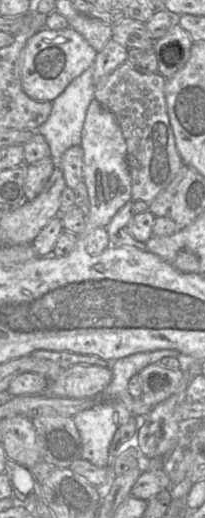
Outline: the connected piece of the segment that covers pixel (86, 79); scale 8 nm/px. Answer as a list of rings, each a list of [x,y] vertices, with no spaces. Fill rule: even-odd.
[[[93,67],[86,69],[76,77],[66,89],[52,101],[52,111],[47,120],[38,127],[37,133],[44,136],[50,147],[55,165],[58,164],[63,153],[72,146],[81,146],[81,135],[87,109],[94,98]]]

